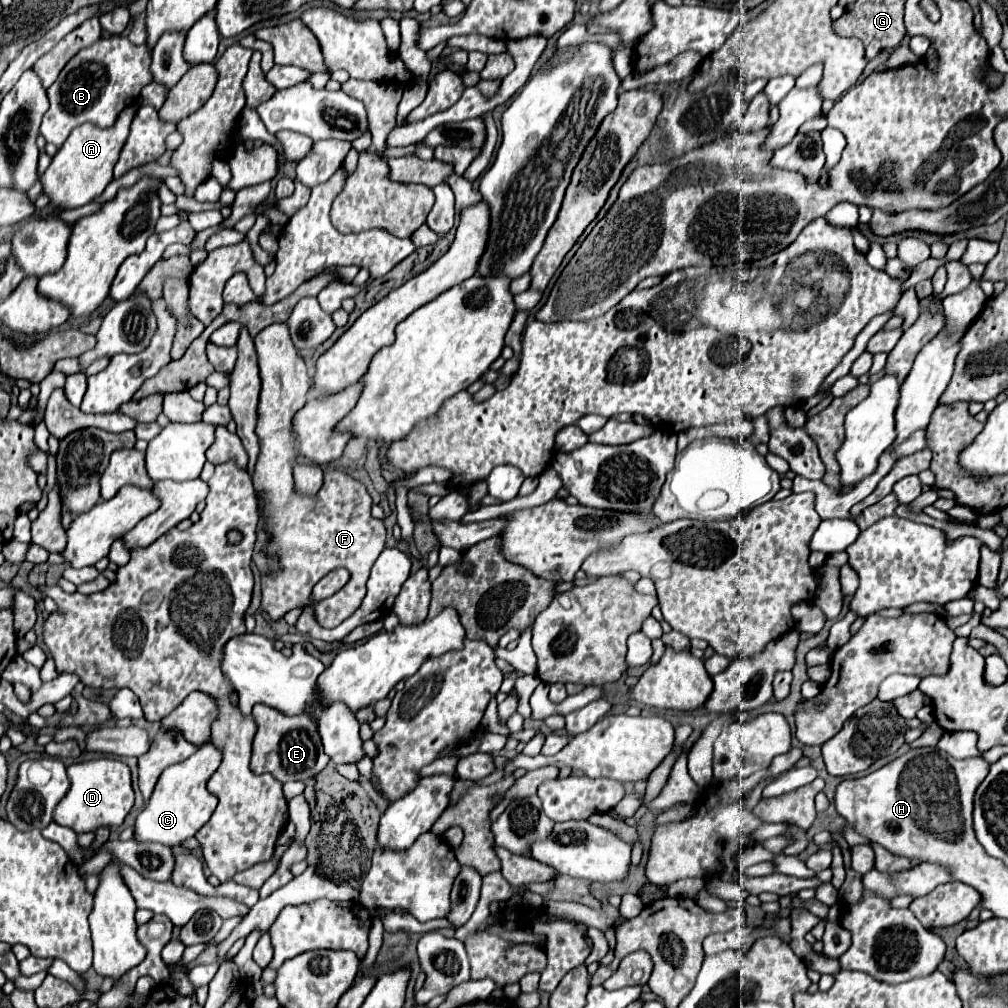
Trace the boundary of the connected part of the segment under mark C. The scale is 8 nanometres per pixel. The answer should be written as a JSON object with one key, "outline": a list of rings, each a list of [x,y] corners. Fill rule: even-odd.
{"outline":[[[206,741],[202,747],[198,747],[198,753],[190,755],[186,761],[166,767],[150,801],[136,819],[136,841],[156,841],[168,847],[176,847],[184,839],[196,835],[196,831],[208,823],[218,805],[218,797],[208,791],[206,781],[210,775],[214,775],[220,761],[222,751],[212,741]]]}

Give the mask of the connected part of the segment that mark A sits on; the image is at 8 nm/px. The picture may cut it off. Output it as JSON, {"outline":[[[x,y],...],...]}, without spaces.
{"outline":[[[134,105],[126,107],[118,115],[116,123],[108,129],[100,129],[94,123],[84,123],[70,133],[66,143],[54,155],[46,173],[40,177],[42,185],[44,185],[44,193],[50,195],[52,205],[64,207],[64,209],[82,207],[82,205],[90,203],[94,197],[102,195],[106,185],[112,181],[112,171],[114,171],[118,155],[120,155],[120,151],[128,139],[130,123],[132,123],[136,109],[138,107],[134,107]]]}

